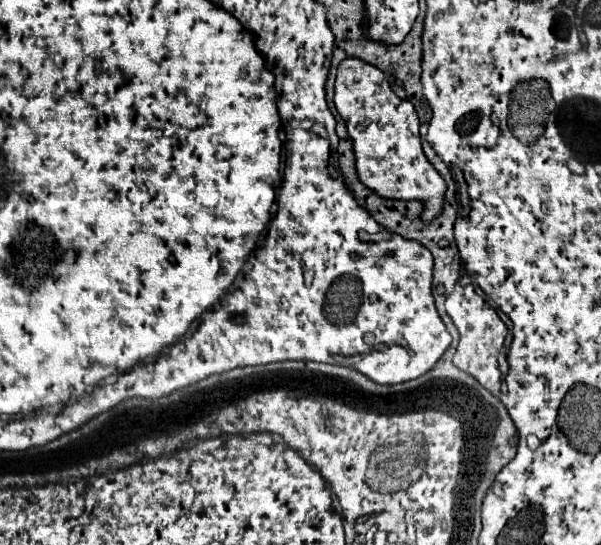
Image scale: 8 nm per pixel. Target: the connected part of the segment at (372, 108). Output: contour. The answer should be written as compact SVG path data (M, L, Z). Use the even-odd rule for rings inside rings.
M344 59L340 63L334 105L346 121L348 135L354 141L360 181L386 199L422 201L424 221L434 221L446 205L446 183L422 151L418 135L420 121L414 105L402 101L392 91L390 83L382 81L382 71L378 67L358 59Z

